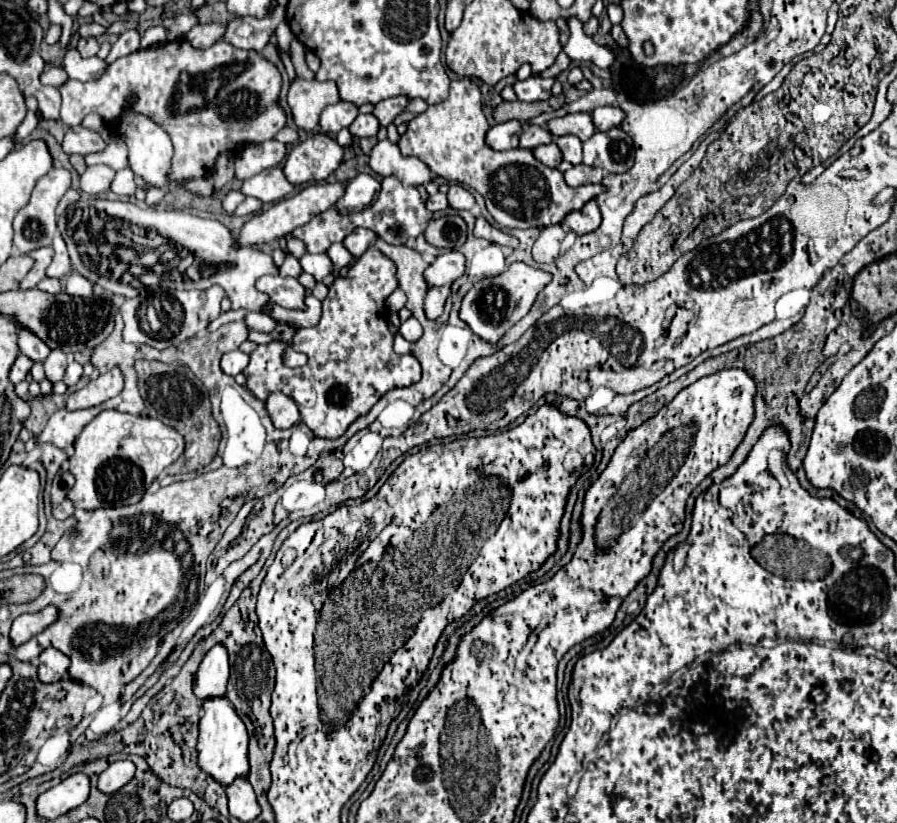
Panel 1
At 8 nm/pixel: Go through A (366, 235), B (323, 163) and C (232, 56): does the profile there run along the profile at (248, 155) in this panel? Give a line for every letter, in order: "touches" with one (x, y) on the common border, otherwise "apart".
A: apart
B: touches (285, 156)
C: touches (263, 141)

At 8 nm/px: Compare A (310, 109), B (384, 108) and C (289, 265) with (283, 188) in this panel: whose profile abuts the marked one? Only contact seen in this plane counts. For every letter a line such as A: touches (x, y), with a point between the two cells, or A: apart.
A: apart
B: apart
C: apart

